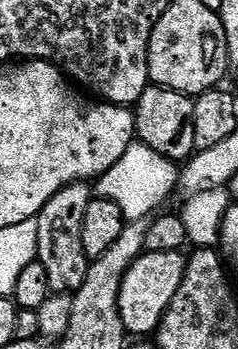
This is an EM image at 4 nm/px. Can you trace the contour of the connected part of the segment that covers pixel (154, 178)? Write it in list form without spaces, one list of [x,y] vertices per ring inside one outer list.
[[[133,143],[126,155],[122,155],[122,159],[118,159],[118,163],[95,182],[94,193],[118,203],[125,222],[142,221],[151,218],[161,208],[159,205],[172,193],[172,185],[174,189],[174,163],[150,147]]]

